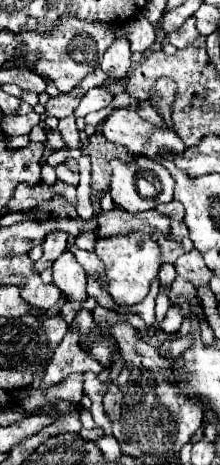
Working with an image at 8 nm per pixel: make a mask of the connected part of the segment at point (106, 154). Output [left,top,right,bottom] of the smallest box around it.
[80,131,138,195]

